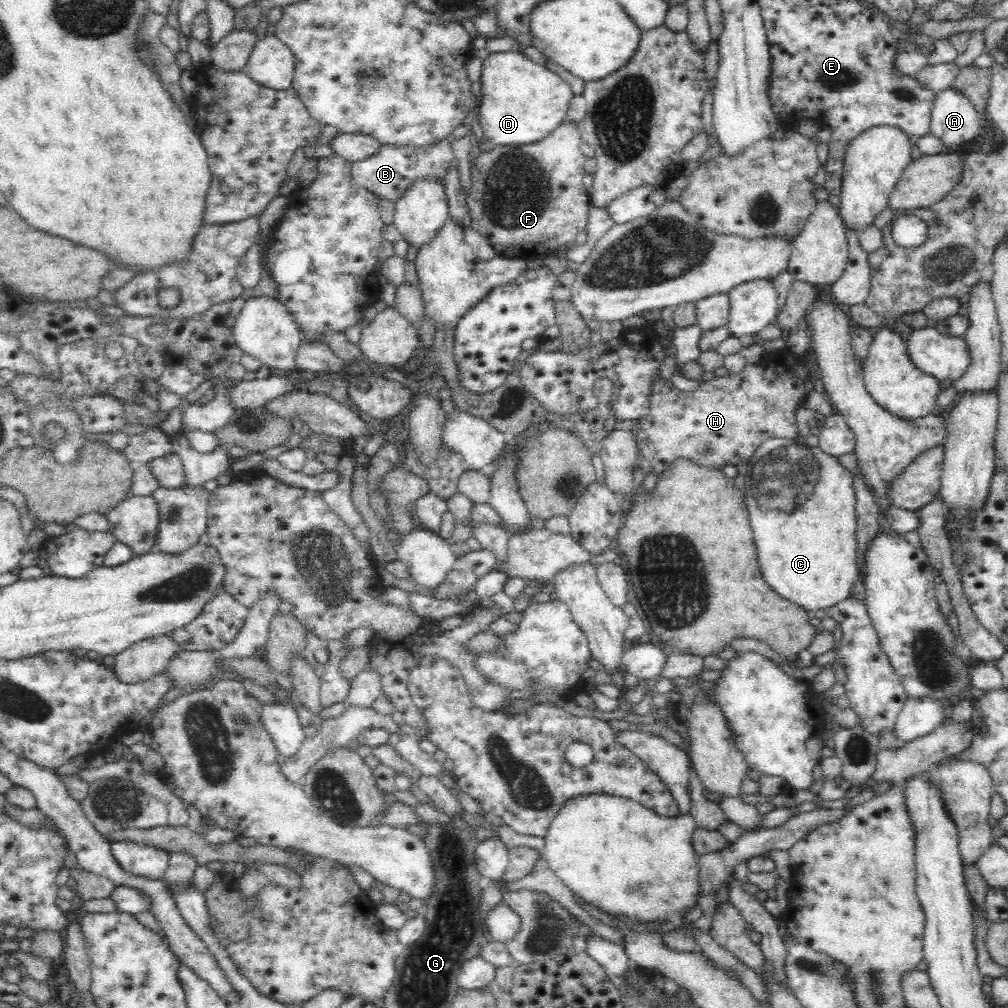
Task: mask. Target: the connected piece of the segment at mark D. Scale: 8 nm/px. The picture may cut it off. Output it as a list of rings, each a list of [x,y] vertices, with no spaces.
[[[496,52],[483,60],[483,100],[478,121],[484,138],[493,146],[526,146],[539,143],[566,119],[570,101],[575,95],[560,76],[544,65],[536,64],[523,53]]]

